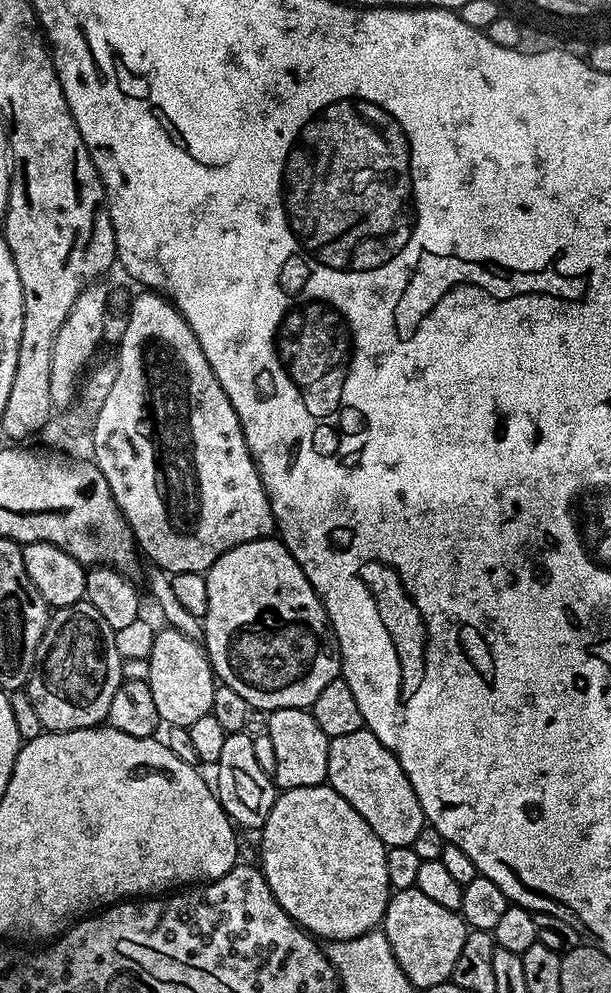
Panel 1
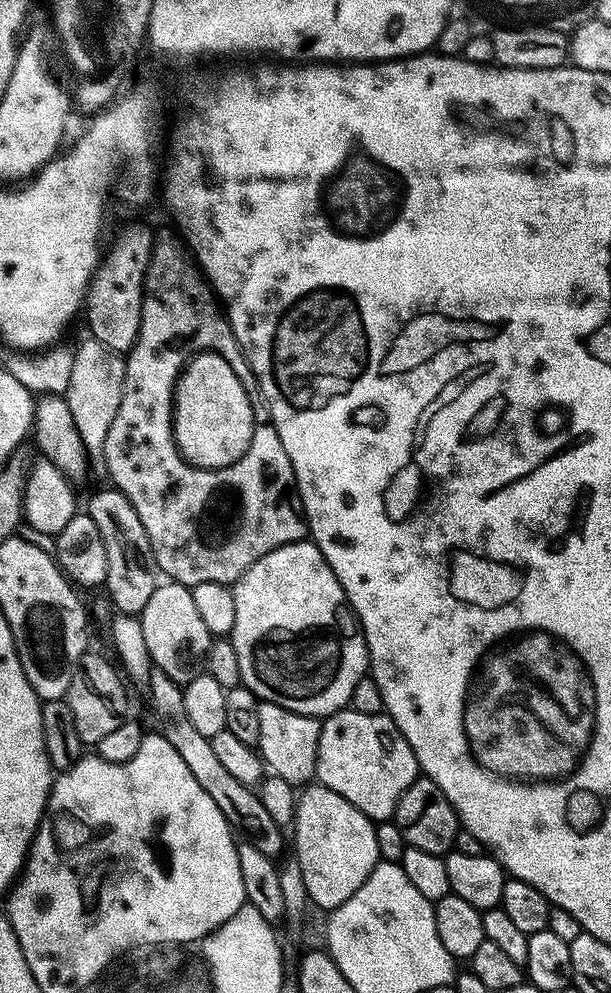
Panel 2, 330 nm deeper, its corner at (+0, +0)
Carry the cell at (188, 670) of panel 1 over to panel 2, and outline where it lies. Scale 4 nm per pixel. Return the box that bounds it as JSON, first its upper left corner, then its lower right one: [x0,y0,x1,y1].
[138,583,214,686]

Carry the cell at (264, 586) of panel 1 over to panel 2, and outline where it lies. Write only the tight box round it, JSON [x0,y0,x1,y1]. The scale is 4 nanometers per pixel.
[230,538,370,718]

